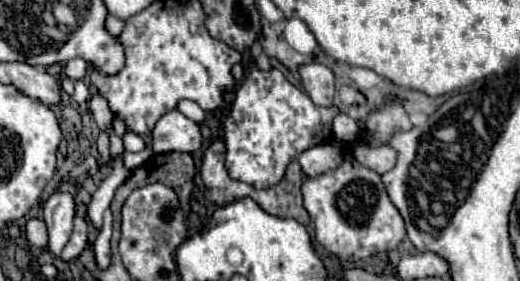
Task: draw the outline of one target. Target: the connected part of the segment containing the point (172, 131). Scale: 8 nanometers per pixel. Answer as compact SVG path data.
M179 110L167 112L153 128L153 152L195 152L201 148L197 122L185 118Z

